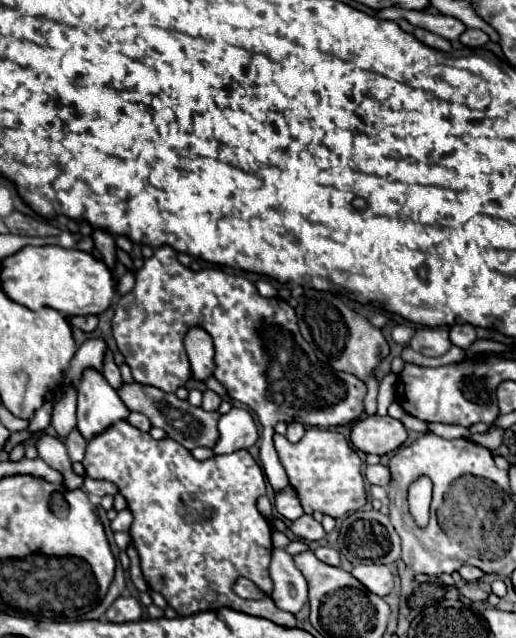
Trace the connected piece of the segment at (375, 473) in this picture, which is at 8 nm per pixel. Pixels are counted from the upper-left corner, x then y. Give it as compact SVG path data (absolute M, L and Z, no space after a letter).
M367 466L365 470L365 478L369 480L369 484L377 484L377 486L387 486L391 482L391 474L387 466Z

